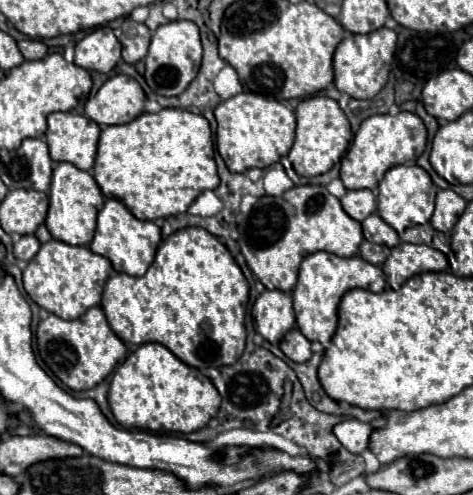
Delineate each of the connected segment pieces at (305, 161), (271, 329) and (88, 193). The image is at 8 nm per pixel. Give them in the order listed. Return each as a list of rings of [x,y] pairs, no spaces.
[[[329,96],[303,98],[295,108],[295,116],[297,116],[297,134],[295,134],[293,148],[289,150],[287,156],[299,176],[307,176],[307,178],[319,176],[327,172],[333,164],[337,164],[345,154],[351,140],[349,120],[341,110],[341,106],[337,104],[337,100]]]
[[[265,290],[255,300],[251,314],[255,318],[257,332],[271,344],[279,344],[279,340],[295,326],[291,296],[281,290]]]
[[[69,162],[55,164],[51,188],[49,188],[49,212],[45,220],[45,226],[49,228],[55,240],[61,240],[65,244],[75,244],[75,246],[89,246],[95,234],[99,204],[103,204],[103,194],[89,172],[79,170]]]

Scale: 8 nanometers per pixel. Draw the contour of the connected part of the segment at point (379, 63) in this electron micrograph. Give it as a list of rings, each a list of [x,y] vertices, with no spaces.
[[[379,28],[371,34],[353,34],[351,38],[345,38],[333,54],[337,90],[349,94],[351,98],[373,98],[389,78],[395,44],[397,34],[389,28]]]

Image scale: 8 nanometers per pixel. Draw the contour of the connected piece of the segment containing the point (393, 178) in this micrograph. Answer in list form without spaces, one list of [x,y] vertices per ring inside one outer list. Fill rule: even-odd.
[[[401,164],[393,166],[385,172],[385,178],[378,184],[377,212],[379,216],[393,226],[399,234],[405,228],[425,224],[431,220],[435,208],[435,197],[440,190],[429,178],[429,174],[417,164]]]

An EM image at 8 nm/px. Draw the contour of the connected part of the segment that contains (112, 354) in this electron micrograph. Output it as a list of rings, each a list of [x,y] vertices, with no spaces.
[[[99,306],[89,308],[77,320],[63,320],[55,314],[49,314],[37,326],[37,348],[39,348],[41,360],[47,364],[47,368],[65,386],[69,386],[71,390],[77,390],[77,392],[97,386],[127,356],[127,348],[125,348],[123,340],[117,338],[115,332],[109,328],[105,314]]]

